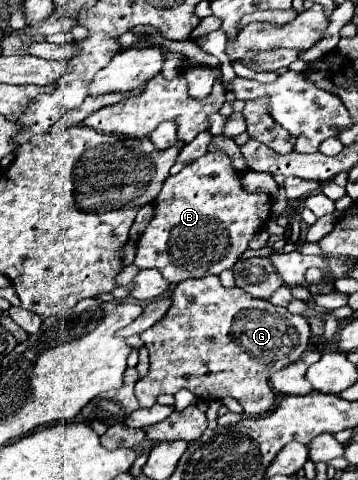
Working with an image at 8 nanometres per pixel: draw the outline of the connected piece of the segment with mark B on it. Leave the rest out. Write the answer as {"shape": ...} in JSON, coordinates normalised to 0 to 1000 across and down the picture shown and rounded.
{"shape":[[[615,313],[581,317],[497,363],[469,367],[430,417],[430,454],[380,508],[369,550],[391,563],[447,563],[475,592],[615,571],[620,563],[648,558],[693,521],[715,483],[749,463],[760,429],[749,404],[698,404],[670,379],[670,358],[648,350],[642,325]]]}

